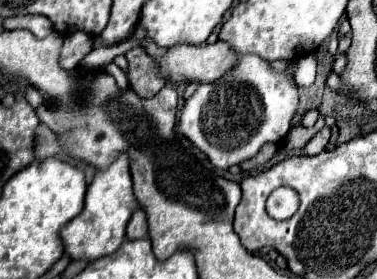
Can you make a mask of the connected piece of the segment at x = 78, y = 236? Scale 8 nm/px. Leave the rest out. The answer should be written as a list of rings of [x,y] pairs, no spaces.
[[[122,154],[112,162],[108,170],[96,172],[86,192],[84,210],[60,230],[64,254],[68,254],[72,260],[92,262],[102,256],[108,256],[110,252],[116,252],[126,238],[126,224],[136,208],[138,208],[138,202],[132,192],[130,162],[128,162],[128,156]]]

